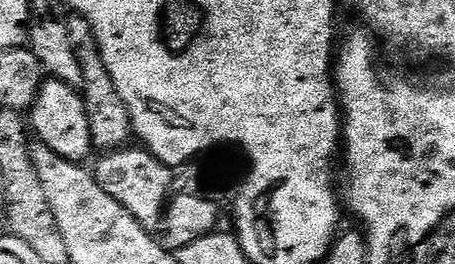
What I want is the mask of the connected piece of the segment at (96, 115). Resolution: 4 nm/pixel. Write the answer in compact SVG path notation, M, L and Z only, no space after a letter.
M77 16L67 17L68 40L72 43L72 52L76 52L76 60L80 60L80 72L84 72L84 84L80 88L86 99L88 124L92 132L94 150L109 152L123 149L126 141L131 141L130 113L120 100L120 92L116 92L116 84L112 84L112 76L108 76L108 68L104 68L104 60L100 56L100 48L96 44L96 36L92 32L92 24Z

